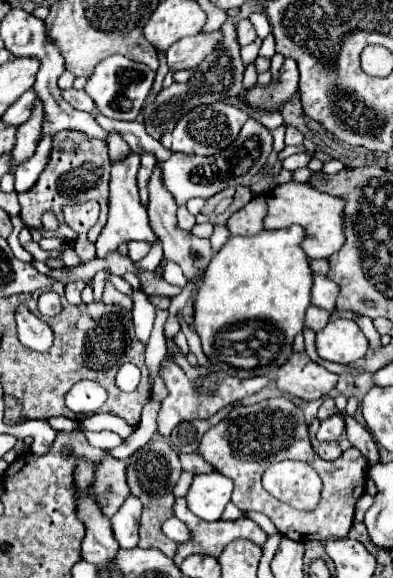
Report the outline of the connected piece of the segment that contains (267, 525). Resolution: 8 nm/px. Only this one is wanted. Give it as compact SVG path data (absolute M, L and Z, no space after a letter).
M246 513L246 517L250 517L252 521L256 521L256 525L262 529L262 531L266 531L266 535L278 535L278 531L276 531L276 527L274 527L274 523L264 515L264 513Z

